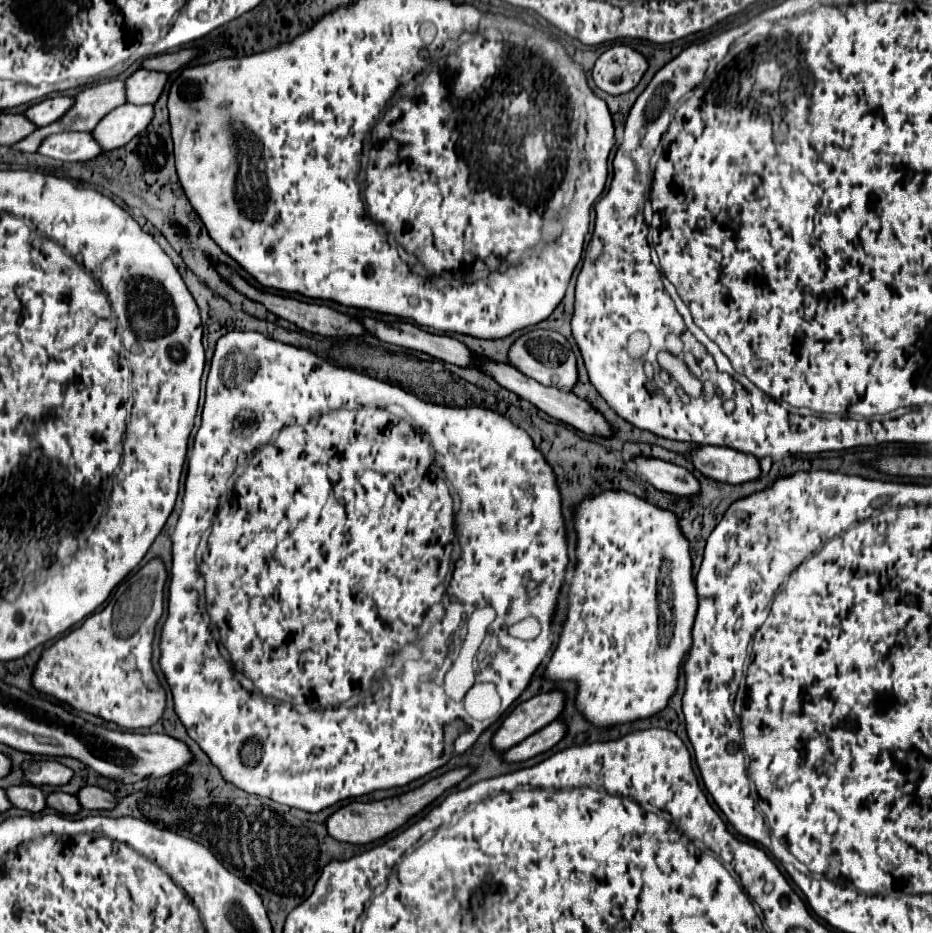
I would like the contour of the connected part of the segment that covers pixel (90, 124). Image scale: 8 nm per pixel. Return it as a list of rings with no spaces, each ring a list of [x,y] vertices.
[[[107,80],[101,84],[95,84],[83,92],[79,92],[75,96],[75,108],[71,108],[71,112],[67,112],[67,116],[63,116],[63,120],[57,120],[57,124],[39,128],[37,132],[33,132],[31,136],[27,136],[27,140],[21,140],[19,144],[15,144],[13,148],[21,150],[21,152],[37,152],[37,148],[41,146],[41,142],[51,136],[51,134],[59,134],[59,132],[69,132],[69,130],[83,130],[83,132],[93,132],[95,126],[101,122],[103,116],[107,116],[111,110],[115,110],[117,106],[123,106],[127,102],[125,96],[125,82],[123,80]]]

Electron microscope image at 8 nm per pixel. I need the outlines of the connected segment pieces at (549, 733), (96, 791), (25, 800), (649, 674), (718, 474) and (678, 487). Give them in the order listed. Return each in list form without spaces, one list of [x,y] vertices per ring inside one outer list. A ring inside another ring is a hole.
[[[557,718],[555,722],[547,724],[539,732],[535,732],[533,736],[525,738],[521,744],[507,750],[505,760],[507,762],[521,762],[521,760],[529,760],[541,752],[547,752],[565,736],[565,732],[567,732],[567,722]]]
[[[85,786],[79,790],[77,796],[81,800],[81,806],[87,810],[113,810],[117,806],[117,798],[97,786]]]
[[[29,784],[7,788],[7,796],[13,802],[13,806],[29,810],[33,814],[43,812],[45,806],[47,806],[47,794],[41,788],[35,788],[35,786],[29,786]]]
[[[603,492],[601,496],[593,496],[583,500],[579,508],[575,508],[575,530],[577,530],[577,568],[573,574],[569,598],[571,598],[571,608],[569,608],[569,618],[565,620],[561,628],[561,638],[559,646],[547,664],[547,678],[551,680],[577,680],[579,684],[579,694],[577,694],[577,708],[585,714],[585,718],[597,726],[613,726],[613,724],[623,724],[623,722],[633,722],[639,718],[649,718],[659,708],[667,706],[667,700],[671,698],[671,692],[677,688],[677,676],[679,676],[679,666],[685,662],[689,646],[691,646],[691,628],[697,612],[697,592],[691,576],[691,554],[689,554],[689,542],[679,530],[679,522],[673,516],[673,512],[655,508],[653,504],[639,500],[633,494],[627,492]]]
[[[699,446],[693,454],[695,468],[719,482],[727,484],[743,484],[757,480],[761,476],[759,460],[755,456],[747,456],[741,452],[735,452],[733,448],[711,448],[711,446]]]
[[[635,458],[637,472],[647,478],[657,490],[673,494],[673,496],[697,496],[701,486],[699,480],[685,468],[657,460],[657,458]]]

